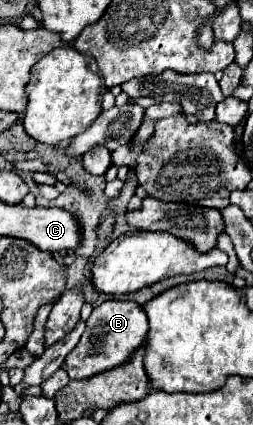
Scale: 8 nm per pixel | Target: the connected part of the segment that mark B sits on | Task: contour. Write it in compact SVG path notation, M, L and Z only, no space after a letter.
M116 299L104 301L90 313L82 339L78 341L76 349L72 349L72 353L68 353L66 357L68 377L70 379L90 379L98 373L104 373L108 369L128 363L134 351L144 343L146 333L148 333L148 319L146 319L144 309L138 303L116 301Z

